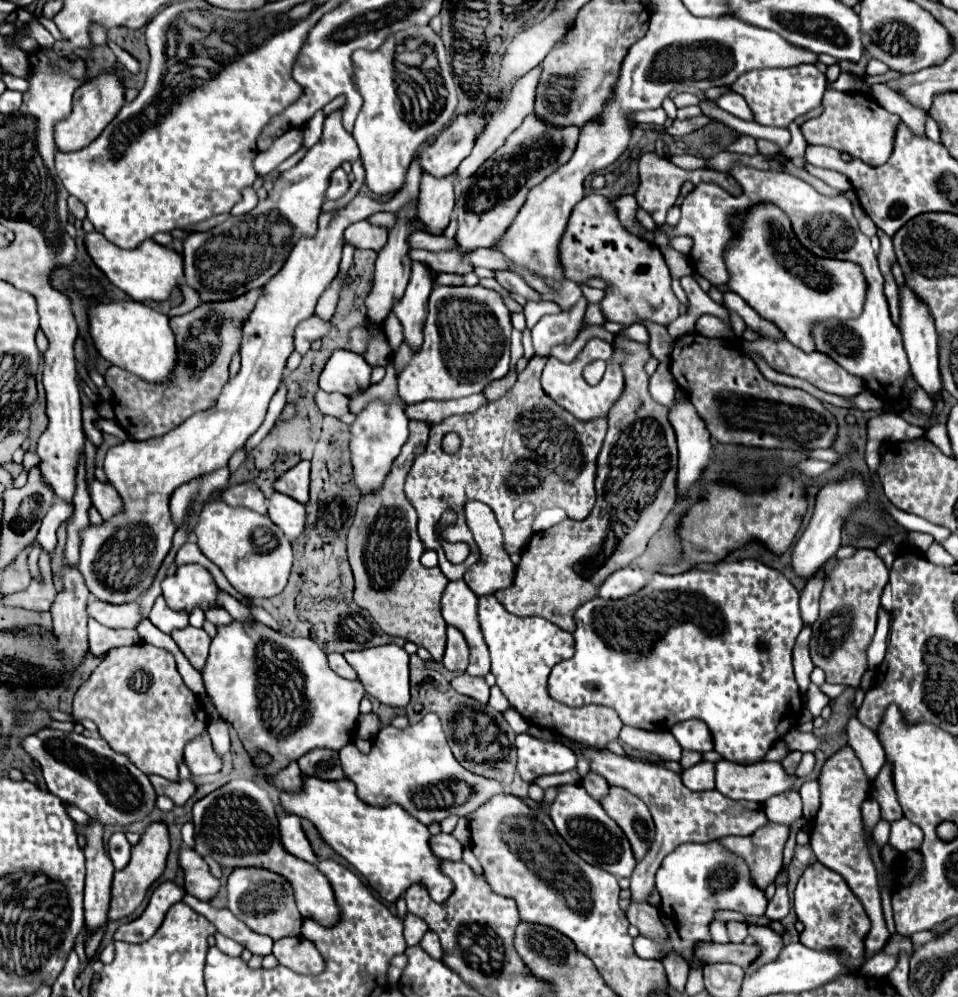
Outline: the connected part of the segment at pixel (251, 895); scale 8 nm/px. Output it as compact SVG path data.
M235 868L227 878L227 908L231 904L231 912L243 920L251 930L271 936L273 940L285 936L299 936L297 928L301 926L301 914L293 900L293 890L283 876L261 870L261 868Z

